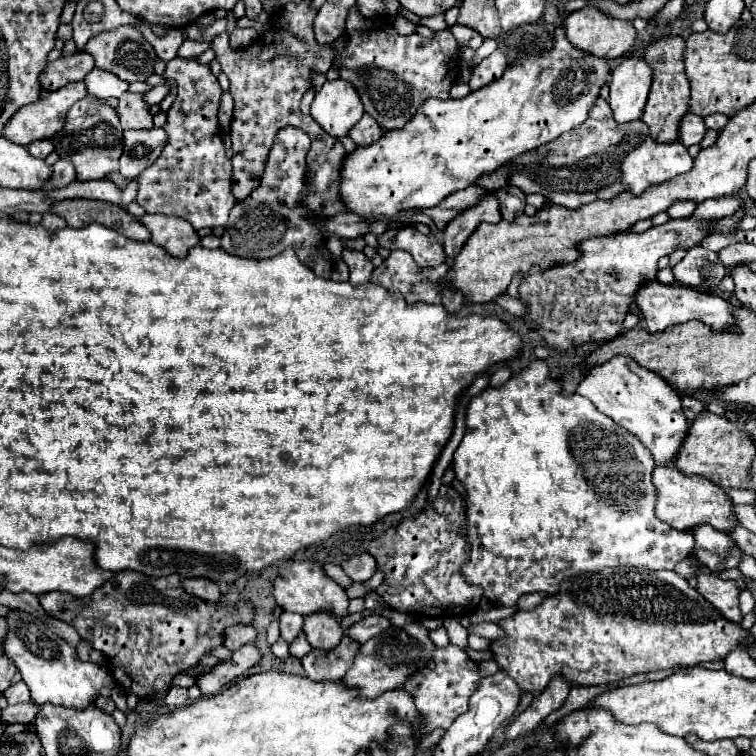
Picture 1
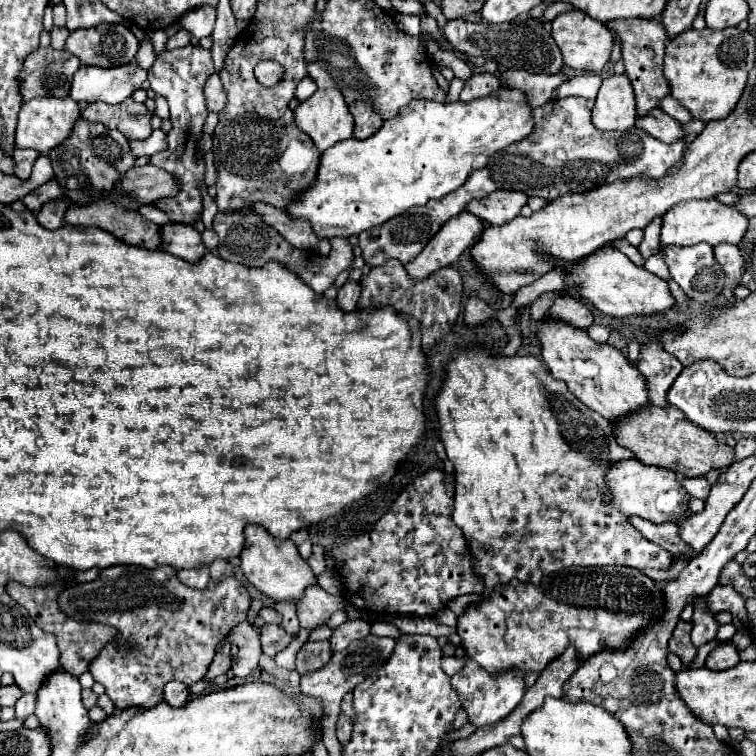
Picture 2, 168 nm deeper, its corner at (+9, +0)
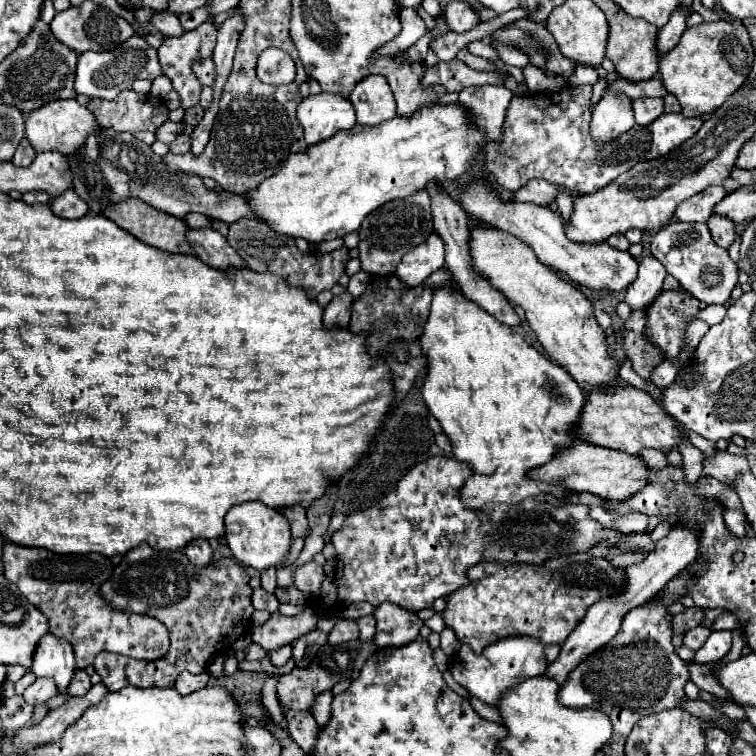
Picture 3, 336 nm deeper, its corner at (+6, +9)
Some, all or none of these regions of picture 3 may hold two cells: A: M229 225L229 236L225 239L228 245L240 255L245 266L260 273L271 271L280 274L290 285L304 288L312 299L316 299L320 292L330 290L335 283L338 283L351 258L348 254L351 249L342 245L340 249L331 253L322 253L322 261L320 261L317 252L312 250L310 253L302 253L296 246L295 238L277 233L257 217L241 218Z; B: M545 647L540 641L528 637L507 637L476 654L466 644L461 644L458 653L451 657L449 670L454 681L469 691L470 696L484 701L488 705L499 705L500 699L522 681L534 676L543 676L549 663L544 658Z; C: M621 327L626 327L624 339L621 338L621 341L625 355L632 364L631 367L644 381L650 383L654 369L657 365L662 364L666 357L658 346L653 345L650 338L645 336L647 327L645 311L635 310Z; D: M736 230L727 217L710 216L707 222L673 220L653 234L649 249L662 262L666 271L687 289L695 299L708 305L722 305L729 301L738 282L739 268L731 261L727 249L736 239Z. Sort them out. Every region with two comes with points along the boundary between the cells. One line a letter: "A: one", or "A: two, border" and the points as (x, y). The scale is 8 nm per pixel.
A: one
B: one
C: one
D: two, border (707, 222), (711, 238), (719, 246), (726, 249)

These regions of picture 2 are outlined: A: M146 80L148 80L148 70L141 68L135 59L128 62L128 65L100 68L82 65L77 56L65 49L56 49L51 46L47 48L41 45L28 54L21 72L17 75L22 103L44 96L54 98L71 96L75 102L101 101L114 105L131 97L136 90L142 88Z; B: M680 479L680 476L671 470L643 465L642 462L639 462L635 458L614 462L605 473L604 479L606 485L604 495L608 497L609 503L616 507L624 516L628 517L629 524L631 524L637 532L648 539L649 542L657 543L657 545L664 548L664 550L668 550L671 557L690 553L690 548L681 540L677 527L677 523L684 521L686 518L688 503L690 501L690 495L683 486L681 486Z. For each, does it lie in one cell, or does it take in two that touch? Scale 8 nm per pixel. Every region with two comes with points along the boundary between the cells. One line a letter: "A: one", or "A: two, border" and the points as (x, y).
A: two, border (81, 64), (72, 75), (68, 91), (69, 95)
B: two, border (628, 517), (631, 514), (636, 514), (654, 522), (672, 521), (676, 523)

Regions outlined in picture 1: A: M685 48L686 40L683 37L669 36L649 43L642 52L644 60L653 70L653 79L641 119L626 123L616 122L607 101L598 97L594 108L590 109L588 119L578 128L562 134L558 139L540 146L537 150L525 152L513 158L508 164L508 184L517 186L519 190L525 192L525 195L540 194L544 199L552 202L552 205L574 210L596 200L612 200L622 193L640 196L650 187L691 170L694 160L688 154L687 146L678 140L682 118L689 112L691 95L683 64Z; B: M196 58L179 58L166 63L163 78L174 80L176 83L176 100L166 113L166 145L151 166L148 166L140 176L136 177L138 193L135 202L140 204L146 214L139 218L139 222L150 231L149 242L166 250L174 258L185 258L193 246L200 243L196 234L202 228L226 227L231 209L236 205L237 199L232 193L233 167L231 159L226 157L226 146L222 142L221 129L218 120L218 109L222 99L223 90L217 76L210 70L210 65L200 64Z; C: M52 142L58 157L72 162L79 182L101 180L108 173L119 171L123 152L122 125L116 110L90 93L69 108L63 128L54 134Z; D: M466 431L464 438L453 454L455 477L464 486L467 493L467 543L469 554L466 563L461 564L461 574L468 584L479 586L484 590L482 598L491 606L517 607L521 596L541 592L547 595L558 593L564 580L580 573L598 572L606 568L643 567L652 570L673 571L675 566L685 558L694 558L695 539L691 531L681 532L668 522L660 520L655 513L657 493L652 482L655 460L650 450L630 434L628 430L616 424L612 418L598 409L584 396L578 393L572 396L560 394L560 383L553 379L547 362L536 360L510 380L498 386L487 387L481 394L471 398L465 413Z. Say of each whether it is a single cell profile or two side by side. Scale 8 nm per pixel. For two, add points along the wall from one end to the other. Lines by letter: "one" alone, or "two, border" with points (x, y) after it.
A: two, border (640, 119), (646, 124), (649, 135), (656, 141), (664, 143), (677, 140)
B: two, border (146, 213), (164, 213), (181, 217), (196, 230)
C: one
D: one

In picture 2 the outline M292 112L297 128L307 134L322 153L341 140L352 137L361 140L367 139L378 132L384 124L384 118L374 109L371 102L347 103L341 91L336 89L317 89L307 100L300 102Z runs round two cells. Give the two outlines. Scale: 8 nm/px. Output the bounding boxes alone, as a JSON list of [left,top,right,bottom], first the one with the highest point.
[[292,89,354,153],[348,101,384,139]]

